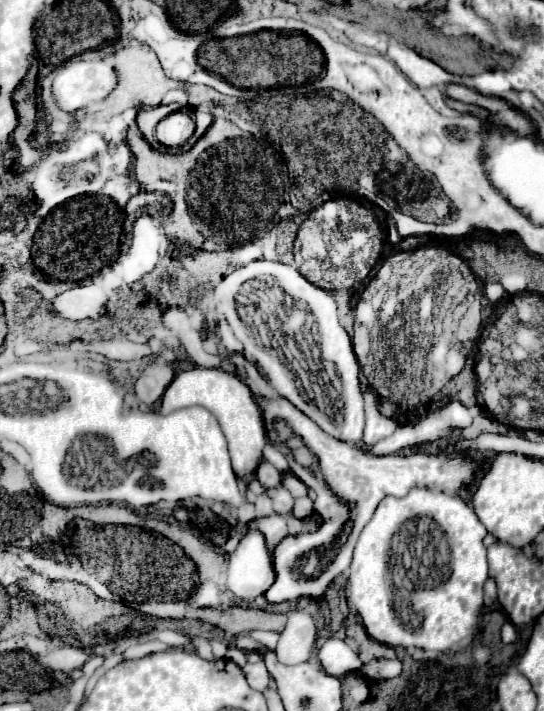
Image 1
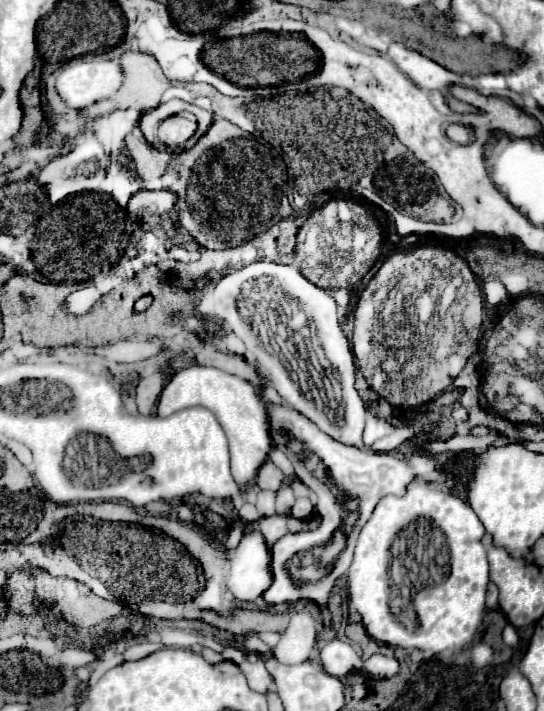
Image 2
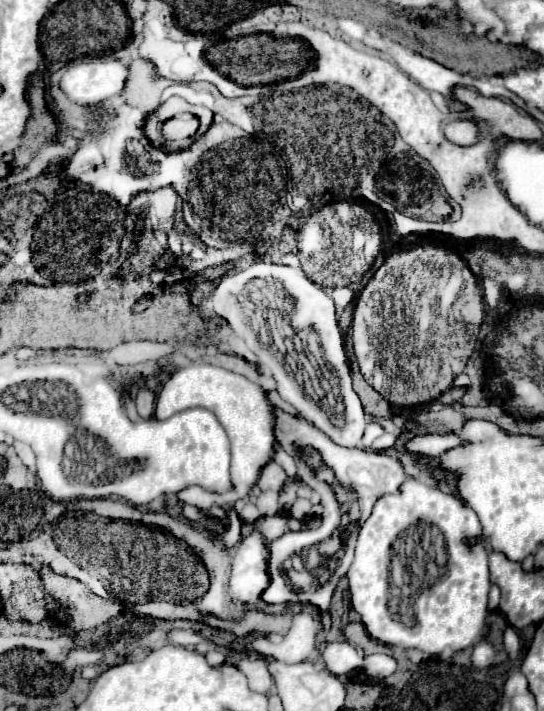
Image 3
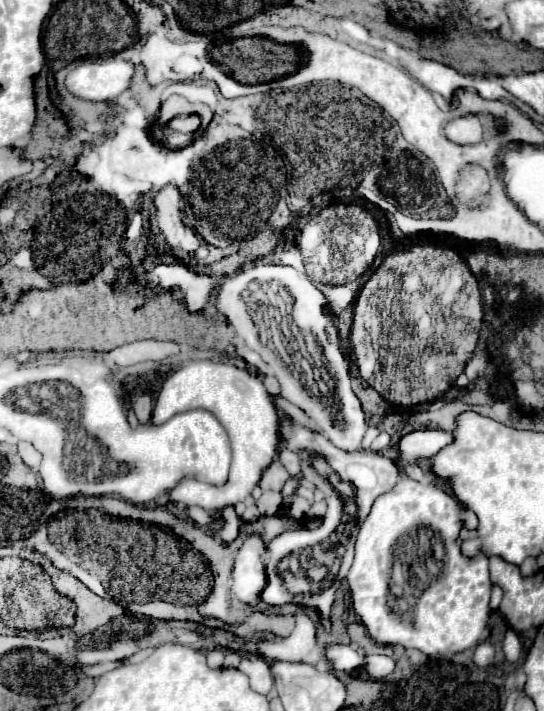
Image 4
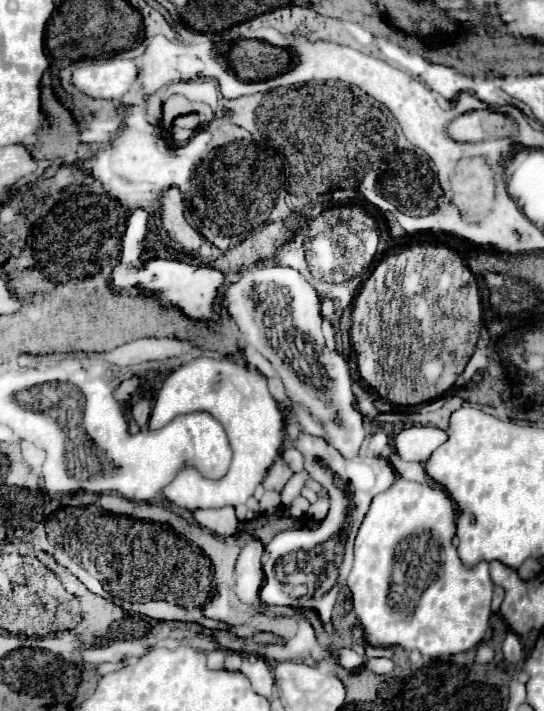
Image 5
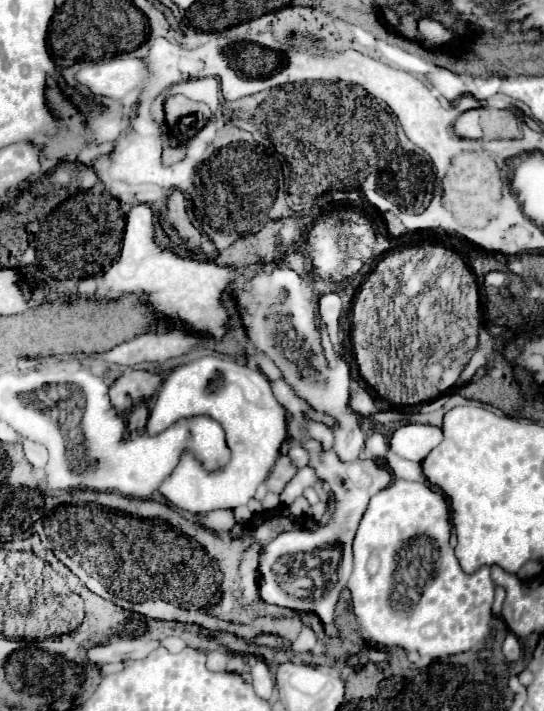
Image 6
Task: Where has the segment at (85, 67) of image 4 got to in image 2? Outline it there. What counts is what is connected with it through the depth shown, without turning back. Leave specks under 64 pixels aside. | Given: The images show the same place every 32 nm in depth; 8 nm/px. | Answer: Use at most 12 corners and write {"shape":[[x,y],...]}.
{"shape":[[88,54],[58,70],[56,92],[82,110],[110,98],[122,72]]}

